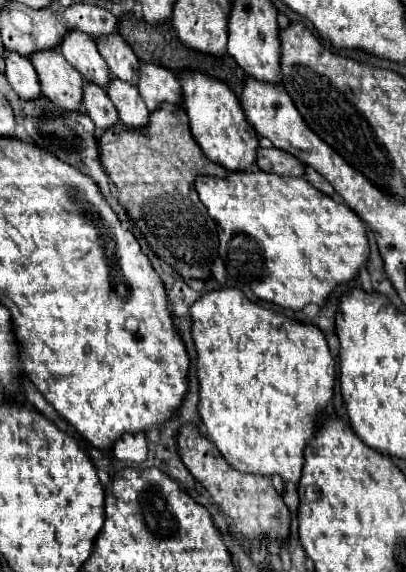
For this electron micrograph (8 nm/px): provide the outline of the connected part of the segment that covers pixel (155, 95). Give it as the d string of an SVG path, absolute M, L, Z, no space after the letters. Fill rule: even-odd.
M140 63L138 73L140 77L136 87L148 109L160 107L160 103L172 103L172 105L182 103L180 83L170 69L152 63Z

